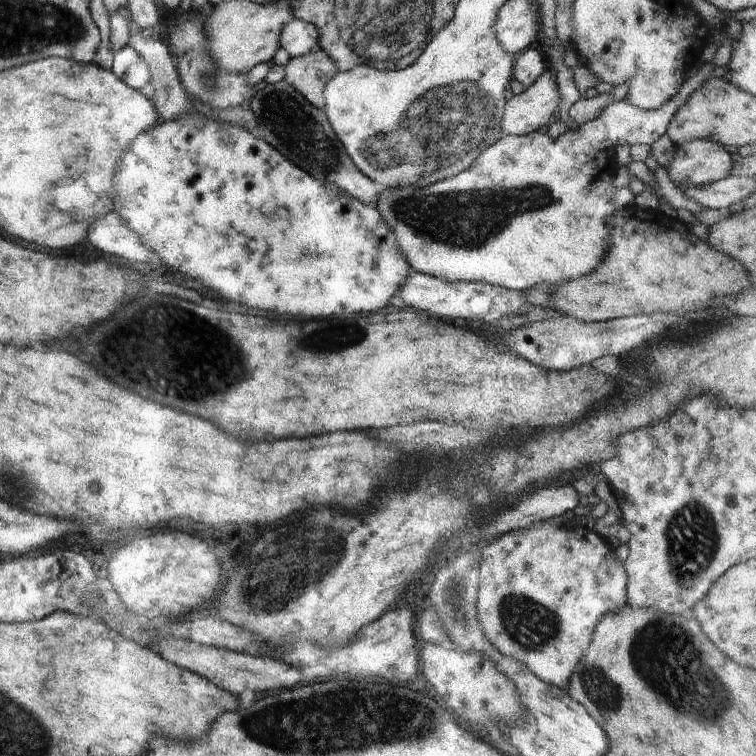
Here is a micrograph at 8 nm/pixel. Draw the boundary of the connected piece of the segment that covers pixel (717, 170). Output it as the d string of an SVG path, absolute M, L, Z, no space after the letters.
M692 139L675 147L673 158L665 168L678 187L703 188L731 174L731 154L720 143Z

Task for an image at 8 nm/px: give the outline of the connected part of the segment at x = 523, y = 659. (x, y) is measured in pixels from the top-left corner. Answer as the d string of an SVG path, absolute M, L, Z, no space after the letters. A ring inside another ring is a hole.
M544 523L540 526L528 527L524 532L508 532L494 542L490 542L482 550L480 560L480 584L477 592L477 617L483 633L487 639L502 653L511 656L523 665L526 665L530 672L533 672L544 682L555 684L561 689L567 690L570 675L574 667L583 657L587 646L590 644L595 626L605 612L618 610L627 603L627 572L624 563L604 541L592 529L587 527L571 527L569 525L555 525Z

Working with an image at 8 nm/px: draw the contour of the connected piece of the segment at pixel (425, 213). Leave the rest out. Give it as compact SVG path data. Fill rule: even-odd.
M713 62L702 63L699 66L698 72L691 78L685 80L681 84L680 90L674 95L666 104L653 111L638 108L625 98L621 101L614 101L610 103L598 118L593 121L588 121L588 124L582 124L584 128L578 128L576 132L565 132L557 139L553 139L548 133L534 131L527 135L503 135L498 139L498 142L491 144L482 154L476 157L470 168L458 173L454 178L446 178L442 182L436 182L428 188L414 188L414 186L404 186L404 188L396 188L396 190L388 190L382 192L382 198L378 200L376 208L380 210L381 217L386 220L386 224L395 232L399 247L404 253L406 260L409 262L412 270L419 273L426 273L430 276L441 278L448 282L483 282L491 285L503 286L507 289L514 289L517 291L526 291L533 289L538 285L558 285L564 280L576 280L580 277L593 274L593 272L601 265L608 248L606 238L609 236L610 222L613 226L613 216L618 211L615 202L613 201L613 194L616 188L611 183L612 177L606 173L604 174L598 166L596 160L598 156L602 155L604 149L613 149L621 142L629 142L640 145L654 144L662 134L667 132L668 125L675 115L675 112L683 105L687 98L697 89L707 82L709 72L715 68Z

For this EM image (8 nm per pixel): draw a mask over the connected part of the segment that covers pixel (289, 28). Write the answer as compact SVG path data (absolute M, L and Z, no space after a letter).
M293 18L282 29L281 47L291 57L301 57L320 49L319 30L315 24Z

